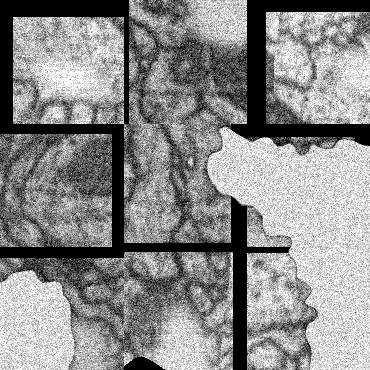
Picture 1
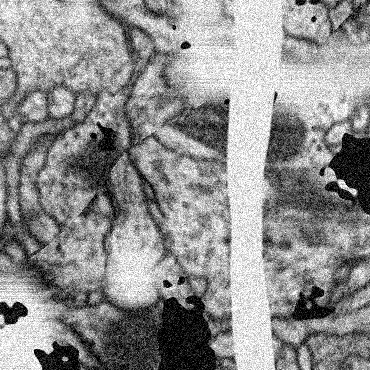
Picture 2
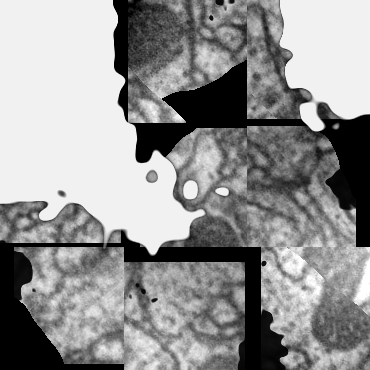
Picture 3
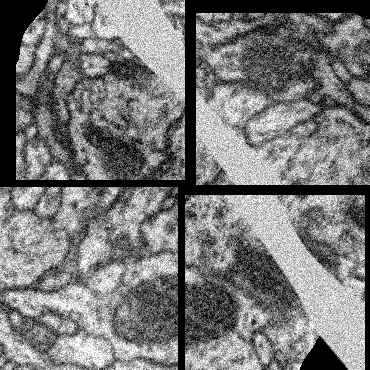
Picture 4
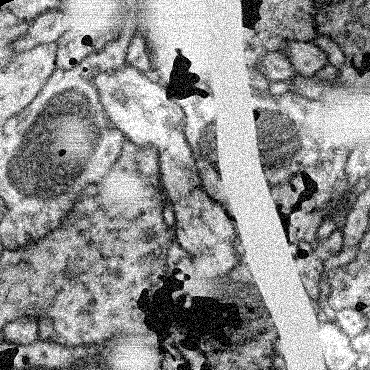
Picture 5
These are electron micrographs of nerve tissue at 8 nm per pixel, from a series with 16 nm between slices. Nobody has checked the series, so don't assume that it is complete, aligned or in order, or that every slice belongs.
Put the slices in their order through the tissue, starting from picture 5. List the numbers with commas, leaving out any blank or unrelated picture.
5, 3, 1, 2, 4

